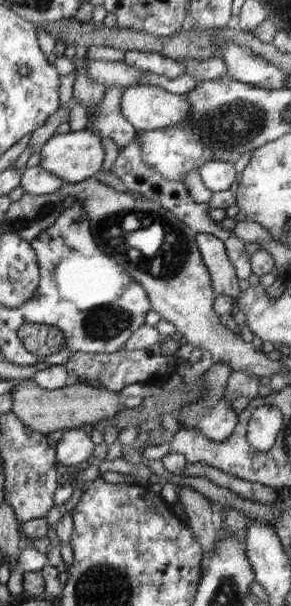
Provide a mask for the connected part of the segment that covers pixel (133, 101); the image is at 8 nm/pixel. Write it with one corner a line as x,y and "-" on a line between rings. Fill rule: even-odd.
133,85
121,93
123,117
138,131
159,130
191,116
186,94
169,93
156,85

